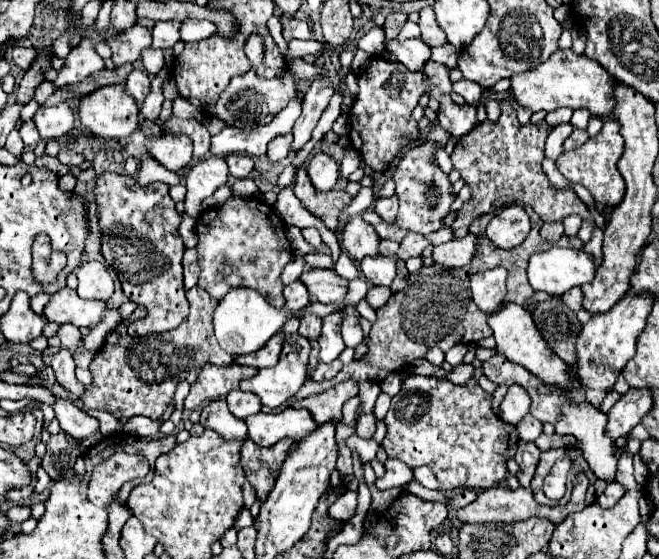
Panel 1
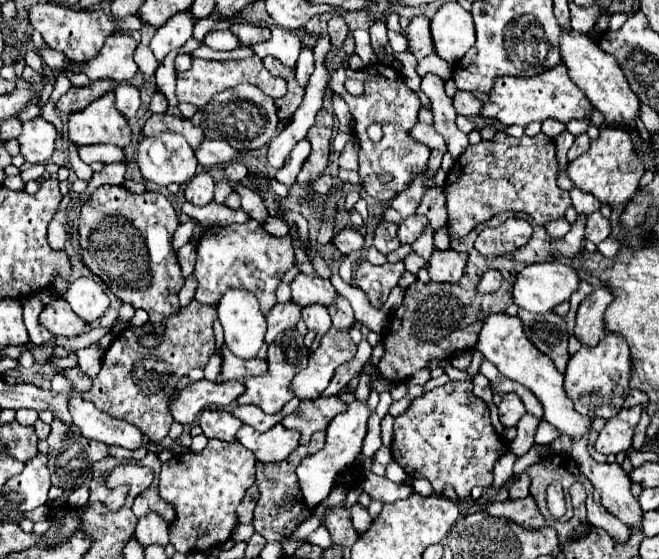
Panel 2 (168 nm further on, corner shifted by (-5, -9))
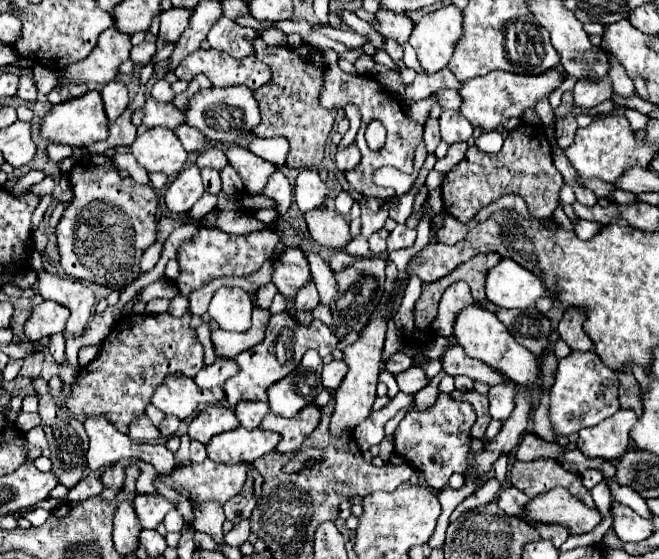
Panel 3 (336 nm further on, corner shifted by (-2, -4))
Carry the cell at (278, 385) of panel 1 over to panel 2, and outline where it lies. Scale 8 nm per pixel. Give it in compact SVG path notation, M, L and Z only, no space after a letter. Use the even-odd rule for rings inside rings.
M287 329L287 333L281 333L271 345L269 345L269 355L267 355L267 363L269 369L265 375L257 375L257 377L245 377L245 387L247 391L237 399L237 403L249 403L249 405L257 405L263 409L263 413L275 415L283 409L283 405L287 401L293 399L293 391L291 391L291 381L293 377L307 367L307 357L309 351L303 343L303 335L297 329Z

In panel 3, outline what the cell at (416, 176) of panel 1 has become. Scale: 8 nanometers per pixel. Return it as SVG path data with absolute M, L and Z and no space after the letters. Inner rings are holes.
M398 224L398 226L390 232L390 236L388 236L388 240L386 240L388 252L400 250L400 248L410 248L410 246L414 244L414 240L416 240L416 230L412 230L412 228L404 226L404 224Z

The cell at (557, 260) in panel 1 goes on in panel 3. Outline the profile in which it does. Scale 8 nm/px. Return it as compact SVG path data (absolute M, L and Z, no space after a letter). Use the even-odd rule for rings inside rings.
M500 260L486 274L486 298L500 308L530 308L546 294L538 276L520 268L514 260Z

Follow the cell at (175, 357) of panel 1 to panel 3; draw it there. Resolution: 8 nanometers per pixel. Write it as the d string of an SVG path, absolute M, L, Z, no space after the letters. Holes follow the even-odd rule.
M190 312L176 318L164 314L124 314L104 338L100 354L88 366L80 368L72 392L66 398L66 408L72 414L90 418L104 416L120 432L128 434L130 422L144 414L152 392L172 372L194 378L204 366L204 348L190 328Z

